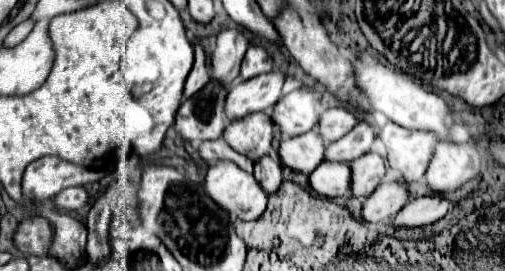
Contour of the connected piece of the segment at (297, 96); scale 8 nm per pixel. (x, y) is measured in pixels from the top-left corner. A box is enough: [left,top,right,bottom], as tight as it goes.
[270,88,320,138]

